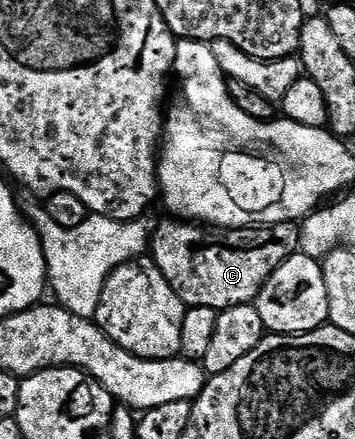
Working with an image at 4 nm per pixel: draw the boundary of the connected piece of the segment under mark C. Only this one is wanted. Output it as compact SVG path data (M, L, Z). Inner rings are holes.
M168 220L150 234L150 258L166 276L166 284L174 288L176 295L184 301L185 307L201 306L222 311L235 306L255 303L260 297L260 289L270 280L272 273L286 259L297 253L302 246L302 230L297 223L283 222L273 226L253 226L239 230L205 228L200 224L189 224L184 220Z

